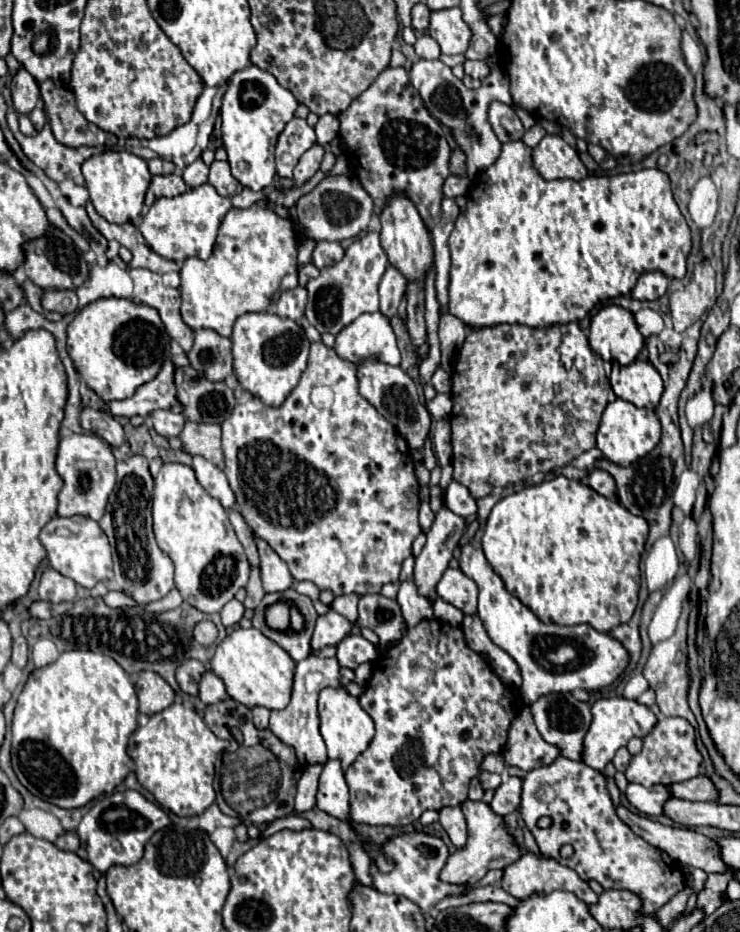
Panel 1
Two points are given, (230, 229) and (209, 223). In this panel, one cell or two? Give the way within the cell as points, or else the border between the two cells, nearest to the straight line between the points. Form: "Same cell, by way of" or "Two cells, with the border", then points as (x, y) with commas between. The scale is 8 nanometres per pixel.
Two cells, with the border (183, 263), (187, 258), (195, 257), (201, 260), (208, 260), (211, 257), (221, 222), (223, 222), (223, 218), (225, 218), (227, 212), (232, 207)

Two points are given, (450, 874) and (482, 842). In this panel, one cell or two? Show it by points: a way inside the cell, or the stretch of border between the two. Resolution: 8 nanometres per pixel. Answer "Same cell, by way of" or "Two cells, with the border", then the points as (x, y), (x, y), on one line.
Same cell, by way of (458, 862)

